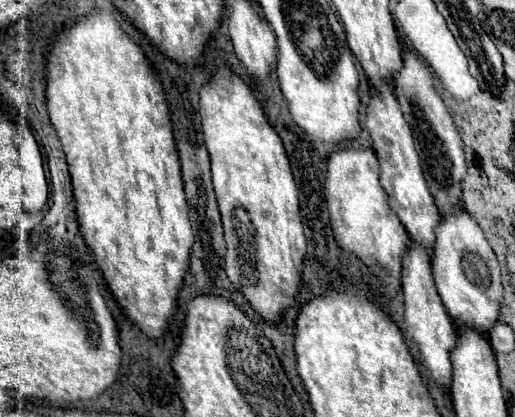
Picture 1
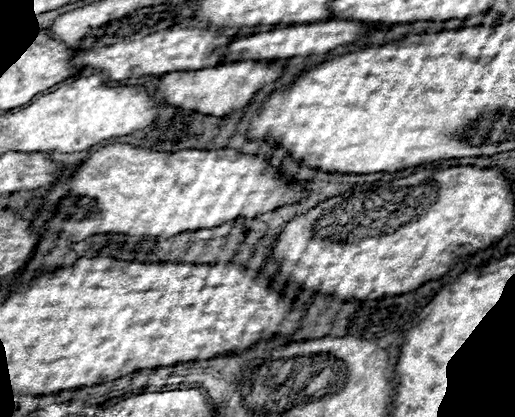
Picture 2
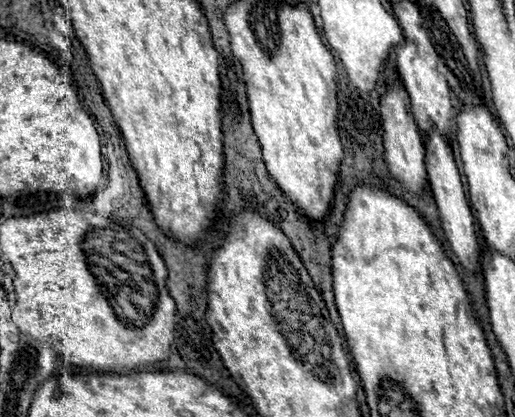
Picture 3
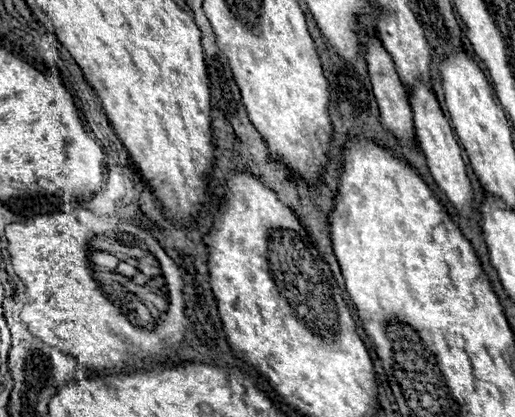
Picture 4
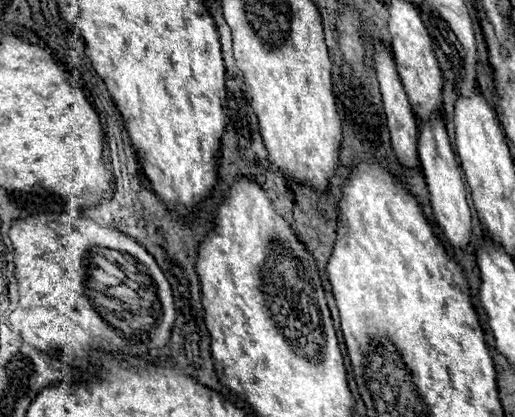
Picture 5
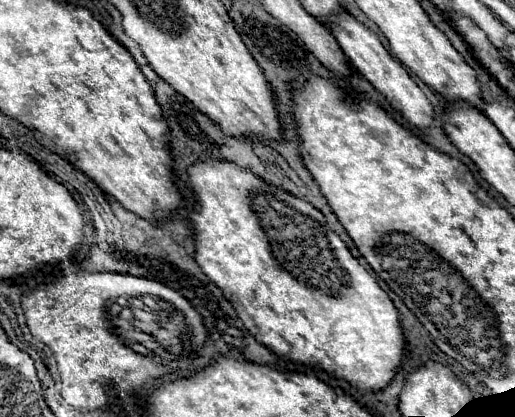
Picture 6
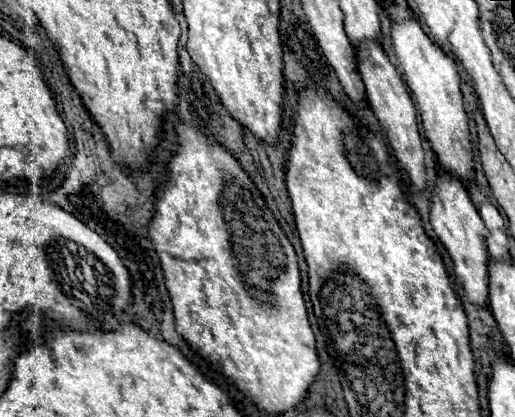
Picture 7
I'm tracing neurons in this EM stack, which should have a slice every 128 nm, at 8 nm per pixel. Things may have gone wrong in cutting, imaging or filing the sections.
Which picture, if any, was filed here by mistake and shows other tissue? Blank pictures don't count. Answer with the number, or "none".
none

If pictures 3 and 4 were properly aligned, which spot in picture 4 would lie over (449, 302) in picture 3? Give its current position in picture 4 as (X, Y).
(458, 275)

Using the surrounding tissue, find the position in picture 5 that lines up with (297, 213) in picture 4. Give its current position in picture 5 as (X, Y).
(298, 252)

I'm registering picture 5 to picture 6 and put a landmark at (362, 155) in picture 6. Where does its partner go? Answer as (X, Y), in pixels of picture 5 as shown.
(385, 225)

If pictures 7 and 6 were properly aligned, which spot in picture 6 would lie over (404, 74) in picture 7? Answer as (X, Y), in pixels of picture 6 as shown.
(360, 9)

